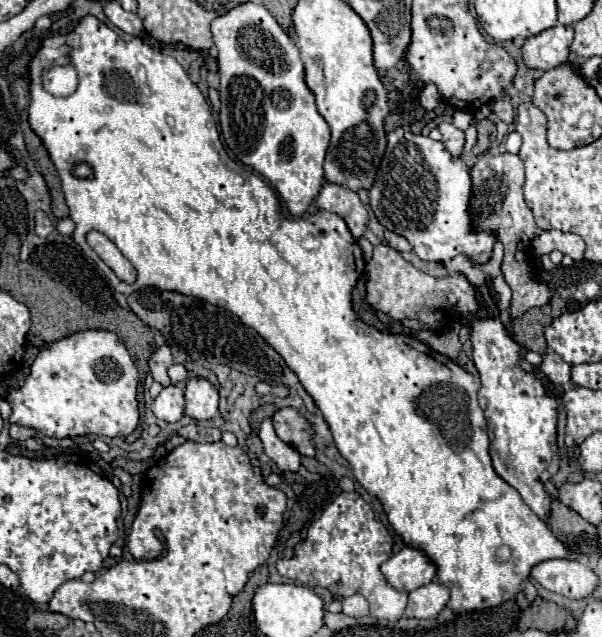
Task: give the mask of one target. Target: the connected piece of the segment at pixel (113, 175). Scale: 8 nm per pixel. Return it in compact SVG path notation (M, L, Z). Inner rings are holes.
M85 16L73 32L64 35L51 35L41 42L39 50L35 52L35 56L29 62L29 74L31 74L29 126L41 138L41 142L47 148L49 158L51 158L51 162L57 168L57 174L61 178L61 188L63 188L65 202L67 202L67 208L69 208L69 218L77 224L75 232L73 232L73 240L107 274L113 288L117 292L125 294L125 296L129 296L131 292L135 292L143 286L155 286L155 288L167 288L167 290L173 290L173 292L183 292L187 296L205 300L209 304L215 304L215 306L221 306L221 308L233 312L235 316L241 318L243 324L257 330L259 336L263 340L267 340L279 352L279 356L287 362L287 366L297 374L301 386L315 400L317 408L321 410L323 418L327 420L327 424L331 428L331 434L335 438L335 444L337 444L341 456L349 462L355 480L371 496L381 500L383 510L387 514L387 520L393 526L395 534L401 536L401 540L407 546L421 550L437 566L437 582L449 588L449 592L451 592L449 608L455 614L493 608L493 606L499 606L499 604L515 598L516 594L524 590L525 582L527 582L533 566L539 564L539 562L545 562L545 560L551 560L551 558L575 558L573 552L567 552L567 548L563 548L563 544L559 544L559 540L553 536L553 532L547 532L547 528L543 528L543 522L539 522L541 518L537 518L537 514L531 512L531 508L523 502L519 492L513 486L509 486L503 478L499 478L499 474L493 470L491 456L489 456L487 420L483 416L481 406L477 404L477 392L481 388L481 380L477 376L465 372L453 360L441 356L439 352L431 350L427 344L423 344L421 340L417 340L413 336L379 334L375 328L365 326L361 320L357 324L357 314L351 306L351 290L357 284L357 278L361 276L361 272L365 268L365 262L363 262L361 248L355 242L355 238L351 236L347 224L337 214L327 212L327 210L319 210L313 216L303 216L303 218L295 218L295 220L285 218L283 220L279 216L281 208L279 208L279 200L277 200L273 188L261 176L257 176L255 172L249 172L249 170L243 170L241 166L237 166L231 158L227 162L227 152L221 144L217 122L213 120L213 116L209 112L205 96L191 82L189 74L183 70L183 66L173 56L167 56L159 49L151 48L139 37L134 37L125 44L125 40L113 28L109 28L105 22L97 20L95 16ZM60 45L69 48L69 58L63 56L63 58L57 60ZM61 62L63 64L73 62L75 68L77 68L77 74L79 74L79 86L67 98L55 98L53 94L45 92L43 86L41 86L43 68L53 66L53 64L61 64ZM79 162L87 162L93 170L93 176L77 178L73 174L73 168ZM89 230L97 230L97 232L105 234L111 242L115 242L115 246L121 250L121 254L135 266L137 280L133 284L125 284L123 280L119 280L115 276L115 272L109 270L107 264L103 264L101 258L87 246L85 234ZM533 526L541 532L531 532Z

